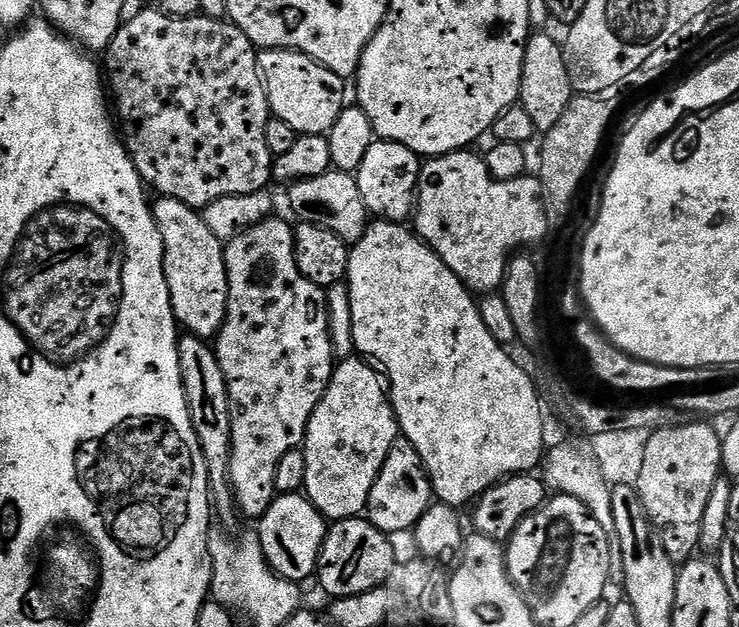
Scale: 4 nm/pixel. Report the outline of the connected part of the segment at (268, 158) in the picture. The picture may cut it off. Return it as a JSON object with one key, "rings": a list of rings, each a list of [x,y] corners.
{"rings":[[[148,6],[142,14],[138,14],[138,18],[121,24],[120,29],[116,31],[116,37],[106,49],[104,58],[102,64],[106,69],[106,88],[110,93],[115,115],[118,117],[118,128],[122,133],[124,146],[138,170],[140,179],[153,193],[156,191],[160,196],[169,196],[194,209],[202,210],[210,202],[218,202],[218,198],[226,198],[234,194],[254,194],[254,190],[265,190],[269,187],[268,180],[273,179],[274,158],[266,146],[266,122],[270,119],[268,95],[260,75],[258,49],[250,42],[250,38],[246,38],[246,34],[238,25],[227,19],[215,20],[203,14],[194,18],[170,18],[166,13],[161,12],[159,7]]]}

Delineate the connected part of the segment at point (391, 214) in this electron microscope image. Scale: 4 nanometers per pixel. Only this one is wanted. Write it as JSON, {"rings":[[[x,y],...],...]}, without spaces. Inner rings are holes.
{"rings":[[[373,140],[362,166],[354,173],[358,190],[362,190],[362,202],[366,202],[369,213],[381,220],[404,222],[413,215],[416,207],[416,194],[420,186],[421,157],[398,142]]]}

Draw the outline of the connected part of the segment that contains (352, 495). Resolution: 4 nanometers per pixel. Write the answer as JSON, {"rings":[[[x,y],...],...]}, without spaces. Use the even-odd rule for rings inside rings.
{"rings":[[[364,358],[339,361],[333,367],[324,397],[318,402],[312,417],[308,419],[302,445],[306,458],[306,478],[302,492],[324,515],[325,521],[350,520],[359,517],[367,509],[374,478],[378,478],[382,462],[386,462],[386,454],[390,454],[390,446],[400,435],[400,424],[396,421],[396,411],[392,409],[390,392],[381,373]]]}

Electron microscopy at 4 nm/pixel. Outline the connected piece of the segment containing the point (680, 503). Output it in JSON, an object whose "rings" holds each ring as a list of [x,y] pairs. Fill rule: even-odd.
{"rings":[[[693,422],[674,426],[672,429],[658,429],[651,433],[649,441],[646,442],[642,470],[634,487],[642,500],[656,539],[677,566],[693,559],[700,548],[702,510],[706,510],[706,502],[710,499],[710,490],[714,490],[714,482],[722,476],[721,439],[721,433],[716,433],[710,425]]]}

